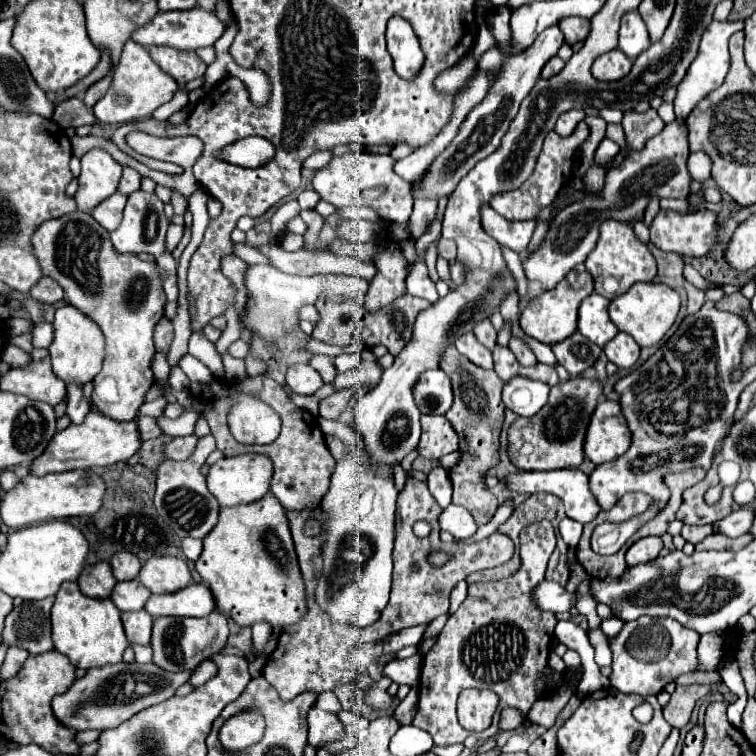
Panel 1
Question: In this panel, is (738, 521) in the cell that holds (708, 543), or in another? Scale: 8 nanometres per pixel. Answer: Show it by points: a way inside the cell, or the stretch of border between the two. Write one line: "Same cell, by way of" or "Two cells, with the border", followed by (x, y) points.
Two cells, with the border (714, 531), (724, 534), (729, 538), (738, 538), (743, 534), (749, 533)

